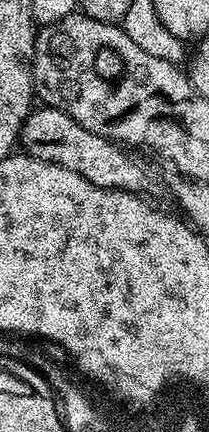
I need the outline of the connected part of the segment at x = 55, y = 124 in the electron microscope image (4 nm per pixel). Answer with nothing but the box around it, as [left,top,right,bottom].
[20,106,157,197]

